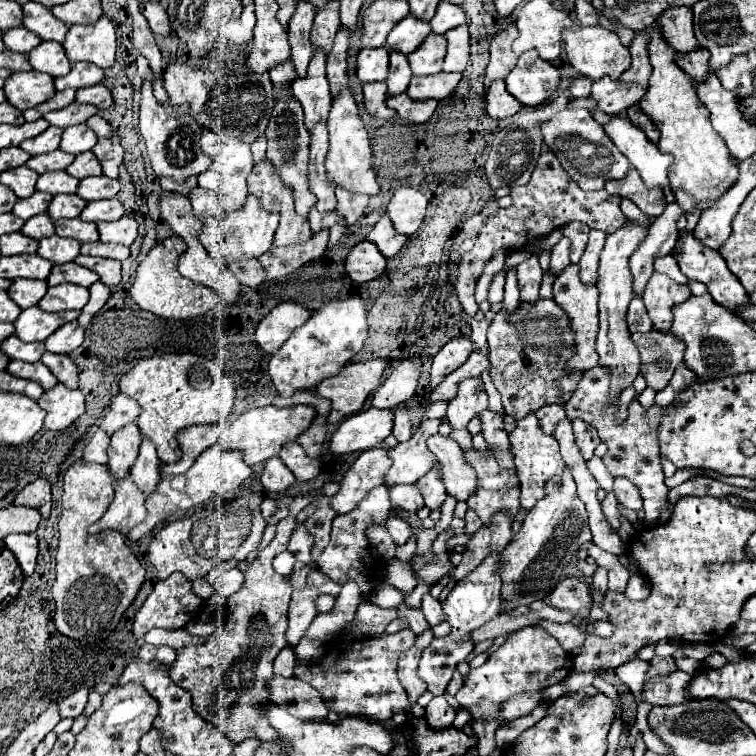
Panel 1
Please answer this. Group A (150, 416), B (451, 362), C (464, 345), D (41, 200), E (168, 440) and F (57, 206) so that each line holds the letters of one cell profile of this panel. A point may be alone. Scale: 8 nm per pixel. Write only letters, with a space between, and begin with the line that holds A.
A E
B C
D
F

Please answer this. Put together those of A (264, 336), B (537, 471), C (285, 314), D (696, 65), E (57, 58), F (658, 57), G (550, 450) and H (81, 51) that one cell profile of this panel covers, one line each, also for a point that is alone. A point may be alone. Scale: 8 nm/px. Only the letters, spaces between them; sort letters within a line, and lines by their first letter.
A C
B G
D
E
F
H

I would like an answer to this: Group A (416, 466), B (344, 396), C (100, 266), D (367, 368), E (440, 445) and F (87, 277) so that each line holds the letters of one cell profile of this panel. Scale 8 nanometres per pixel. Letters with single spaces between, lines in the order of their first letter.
A
B D
C
E
F

